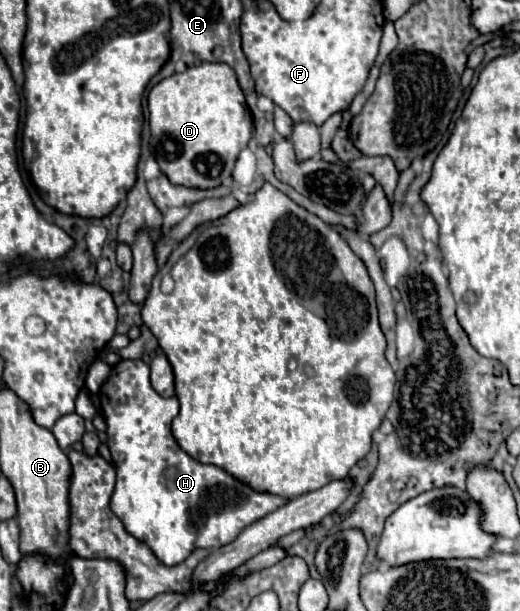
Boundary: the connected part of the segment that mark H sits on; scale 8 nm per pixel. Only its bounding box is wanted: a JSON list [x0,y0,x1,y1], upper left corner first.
[100,360,286,566]

